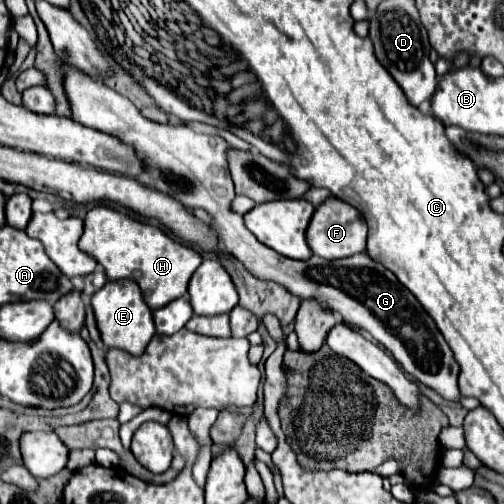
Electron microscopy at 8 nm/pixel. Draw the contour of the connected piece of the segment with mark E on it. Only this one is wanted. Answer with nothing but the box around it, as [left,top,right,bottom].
[91,280,155,356]

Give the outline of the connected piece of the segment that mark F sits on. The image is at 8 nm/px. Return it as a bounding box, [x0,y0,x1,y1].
[307,196,367,260]

